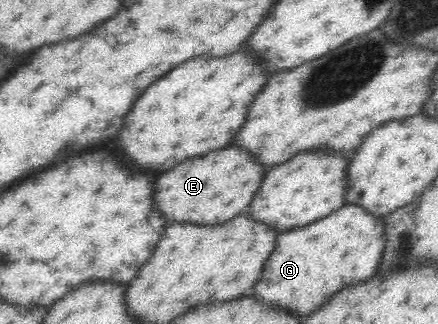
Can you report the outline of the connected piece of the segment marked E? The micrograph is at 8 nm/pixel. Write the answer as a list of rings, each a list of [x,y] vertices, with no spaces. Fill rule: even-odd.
[[[229,147],[232,149],[186,161],[156,179],[156,209],[168,217],[168,223],[192,221],[200,226],[219,226],[246,212],[268,169],[242,148]]]

